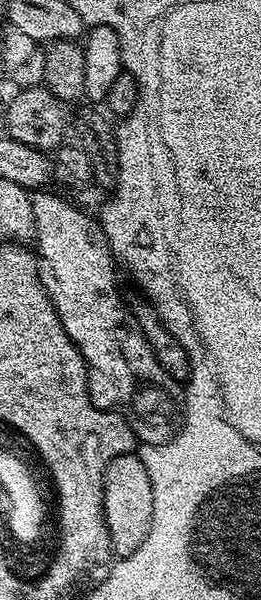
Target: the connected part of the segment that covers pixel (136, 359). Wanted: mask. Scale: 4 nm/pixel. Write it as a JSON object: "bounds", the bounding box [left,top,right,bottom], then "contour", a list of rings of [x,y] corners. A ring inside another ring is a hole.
{"bounds":[31,191,184,445],"contour":[[[36,191],[31,194],[34,207],[34,252],[40,266],[40,282],[52,298],[52,305],[60,320],[64,333],[78,347],[84,356],[84,364],[90,370],[92,400],[98,409],[112,409],[113,406],[130,422],[137,442],[145,445],[161,445],[170,441],[184,424],[184,385],[175,381],[154,359],[150,343],[142,335],[131,308],[120,298],[116,290],[116,269],[118,262],[112,255],[112,248],[106,239],[99,220],[83,213],[62,197],[55,197],[52,191]]]}

